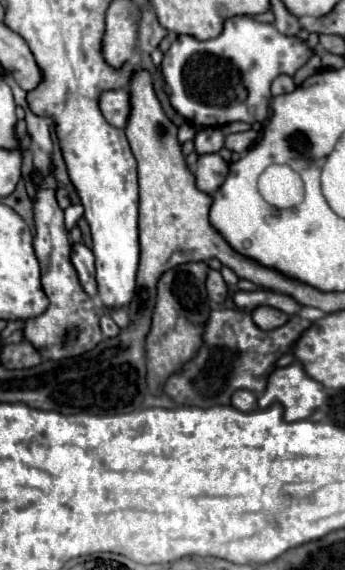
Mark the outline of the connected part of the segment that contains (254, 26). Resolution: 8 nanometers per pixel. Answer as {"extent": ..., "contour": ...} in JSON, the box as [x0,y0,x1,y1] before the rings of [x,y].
{"extent":[161,17,313,127],"contour":[[[235,17],[227,19],[223,25],[223,31],[215,39],[197,41],[189,35],[179,35],[179,39],[169,47],[169,51],[163,57],[161,63],[161,75],[165,83],[171,89],[169,101],[171,107],[185,117],[191,125],[207,125],[207,127],[223,127],[233,121],[245,121],[245,123],[263,123],[269,117],[269,99],[271,81],[281,75],[295,75],[299,67],[307,63],[307,59],[313,55],[309,51],[307,43],[299,41],[297,37],[281,35],[273,25],[259,23],[253,17]]]}

